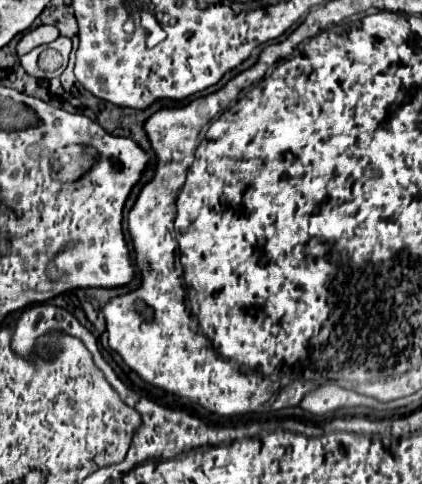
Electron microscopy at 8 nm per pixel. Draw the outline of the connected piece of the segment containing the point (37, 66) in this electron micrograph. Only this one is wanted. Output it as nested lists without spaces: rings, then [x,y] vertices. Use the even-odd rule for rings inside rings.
[[[59,36],[49,44],[41,44],[33,48],[29,54],[21,58],[21,66],[33,78],[57,78],[67,66],[71,52],[71,40],[67,36]]]

